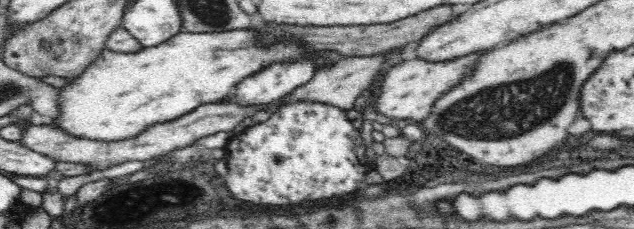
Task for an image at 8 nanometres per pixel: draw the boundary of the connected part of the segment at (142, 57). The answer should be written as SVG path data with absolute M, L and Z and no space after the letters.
M251 29L224 31L222 33L190 33L183 31L164 43L154 47L142 46L139 50L122 53L104 48L80 75L68 80L57 89L57 114L45 120L46 124L78 139L99 142L118 142L138 137L142 131L158 123L174 121L202 105L222 102L235 87L256 70L261 70L270 62L302 57L303 51L295 43L282 41L274 47L261 47L259 35Z

